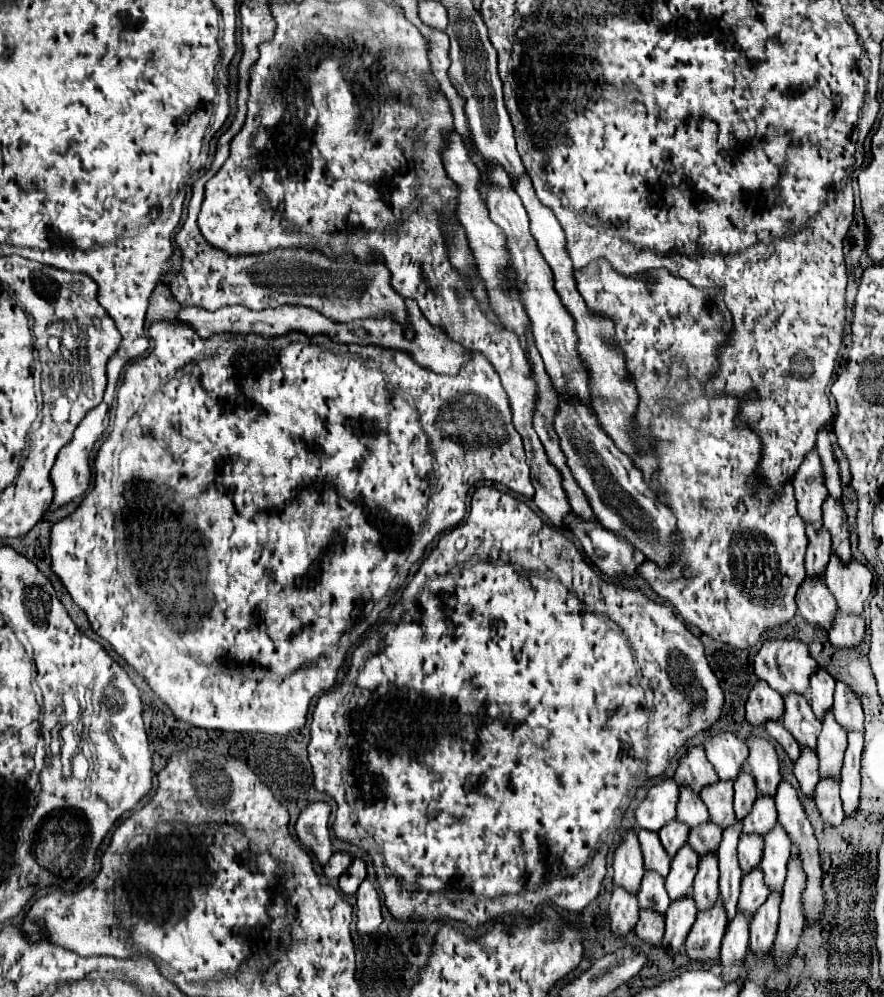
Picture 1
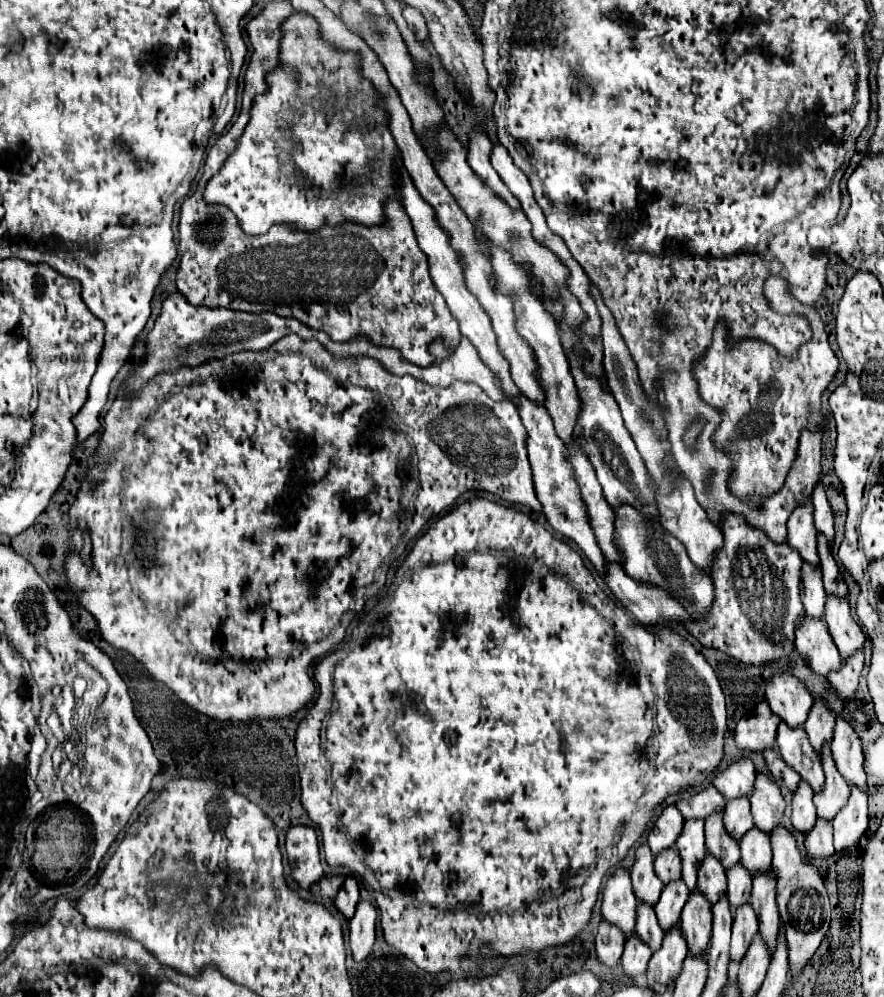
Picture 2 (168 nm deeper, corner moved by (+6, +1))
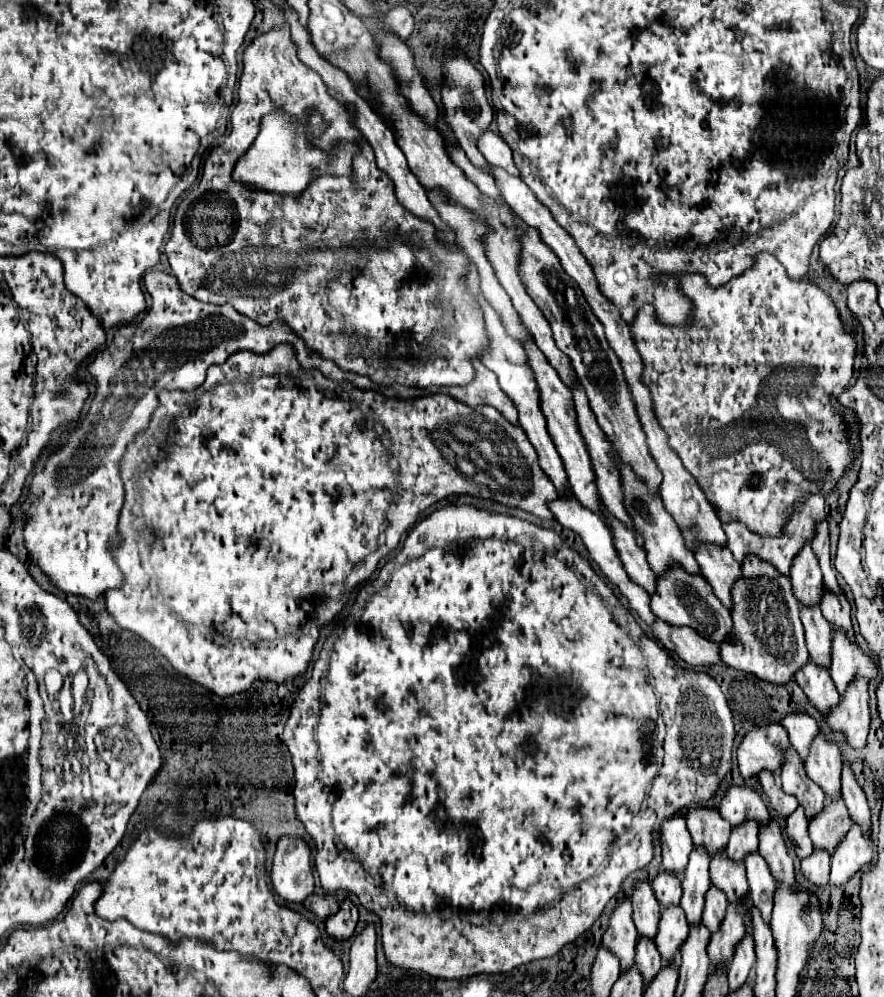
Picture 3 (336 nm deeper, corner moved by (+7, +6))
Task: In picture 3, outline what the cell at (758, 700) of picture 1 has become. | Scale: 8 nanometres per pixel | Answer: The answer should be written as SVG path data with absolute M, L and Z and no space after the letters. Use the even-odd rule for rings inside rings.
M763 726L751 730L739 746L737 760L739 760L739 772L745 782L751 778L757 778L761 770L771 770L773 774L779 774L785 764L785 752L789 748L787 730L783 726Z

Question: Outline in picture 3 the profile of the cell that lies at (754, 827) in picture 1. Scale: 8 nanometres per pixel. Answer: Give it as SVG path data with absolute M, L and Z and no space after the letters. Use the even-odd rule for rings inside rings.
M751 854L751 858L745 858L745 866L747 866L747 880L749 880L749 898L769 926L777 882L775 878L771 878L771 872L767 870L767 862L763 862L761 854Z

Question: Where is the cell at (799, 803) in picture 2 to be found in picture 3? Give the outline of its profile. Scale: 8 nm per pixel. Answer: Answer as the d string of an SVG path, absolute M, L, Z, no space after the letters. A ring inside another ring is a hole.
M795 810L795 814L791 814L791 818L787 818L787 828L785 828L787 838L793 840L795 844L795 854L799 860L807 858L813 852L811 846L811 838L807 834L807 818L803 818L803 810Z

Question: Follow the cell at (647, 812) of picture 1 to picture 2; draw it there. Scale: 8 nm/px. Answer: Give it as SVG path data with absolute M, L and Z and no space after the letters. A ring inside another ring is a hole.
M666 805L648 833L648 845L652 853L658 855L658 851L662 851L664 847L672 847L676 835L682 831L682 825L684 825L684 817L676 809L676 805Z

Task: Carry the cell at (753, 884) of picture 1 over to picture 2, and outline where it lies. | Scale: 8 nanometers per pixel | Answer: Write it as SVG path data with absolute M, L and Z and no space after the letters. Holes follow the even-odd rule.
M744 903L736 907L732 925L732 949L730 949L730 955L732 959L736 959L736 963L744 957L744 951L748 949L748 943L756 933L758 933L758 919L756 913L752 911L752 905Z

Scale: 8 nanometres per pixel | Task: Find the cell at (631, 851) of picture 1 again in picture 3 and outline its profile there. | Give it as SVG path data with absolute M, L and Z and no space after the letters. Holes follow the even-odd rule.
M623 900L617 904L609 928L603 936L603 946L619 958L621 974L635 964L637 930L635 924L631 922L631 900Z

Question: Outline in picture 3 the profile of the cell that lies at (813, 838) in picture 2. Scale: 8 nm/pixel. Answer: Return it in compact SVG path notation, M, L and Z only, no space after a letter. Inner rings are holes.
M815 850L809 858L801 860L805 880L817 888L825 888L829 884L829 862L829 854L823 854L821 850Z

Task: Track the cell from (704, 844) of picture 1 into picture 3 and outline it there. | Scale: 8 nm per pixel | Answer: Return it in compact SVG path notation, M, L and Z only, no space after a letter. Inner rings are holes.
M711 886L711 890L707 892L705 898L705 912L703 912L703 924L707 926L707 930L711 934L715 934L725 918L725 908L727 908L727 898L723 898L723 894L719 894L719 890L715 890L715 886Z

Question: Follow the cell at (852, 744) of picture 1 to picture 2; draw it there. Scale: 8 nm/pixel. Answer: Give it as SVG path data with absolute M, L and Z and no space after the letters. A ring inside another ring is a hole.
M850 787L848 803L834 817L834 847L836 851L848 851L858 845L858 839L868 831L866 793L858 787Z

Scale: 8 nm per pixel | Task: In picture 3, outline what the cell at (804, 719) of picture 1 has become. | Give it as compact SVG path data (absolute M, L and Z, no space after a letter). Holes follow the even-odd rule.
M793 750L787 752L787 762L781 770L781 782L783 792L797 798L797 802L805 808L807 820L813 820L825 804L825 794L811 782L807 776L803 776L803 762L799 762L799 756L795 756Z

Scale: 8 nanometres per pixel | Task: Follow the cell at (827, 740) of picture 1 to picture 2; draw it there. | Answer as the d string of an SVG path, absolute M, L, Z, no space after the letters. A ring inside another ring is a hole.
M824 743L824 747L822 747L822 765L824 765L826 781L824 781L822 791L814 793L814 805L816 805L818 817L832 819L836 815L836 811L840 811L840 807L844 807L850 785L840 775L836 761L832 759L832 751L830 751L828 743Z

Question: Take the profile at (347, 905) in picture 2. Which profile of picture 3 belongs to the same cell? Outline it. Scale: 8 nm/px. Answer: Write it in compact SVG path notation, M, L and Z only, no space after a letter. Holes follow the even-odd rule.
M345 900L339 908L339 912L325 922L325 930L333 940L349 940L357 926L357 908L351 900Z

